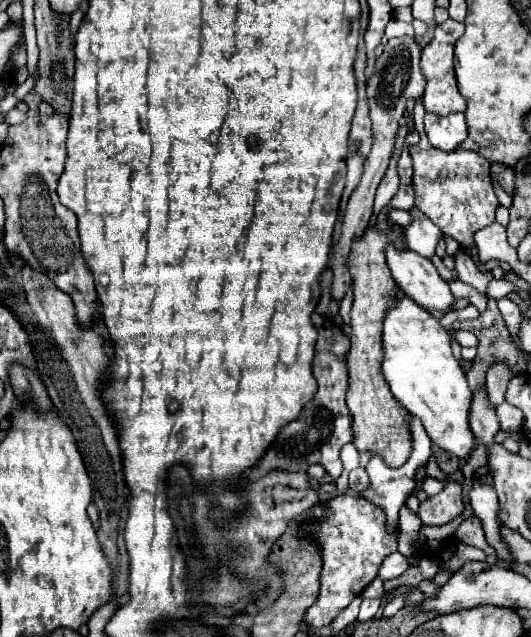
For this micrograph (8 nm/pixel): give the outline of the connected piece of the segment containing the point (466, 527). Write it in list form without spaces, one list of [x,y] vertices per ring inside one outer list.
[[[475,517],[465,519],[465,521],[457,527],[455,539],[459,539],[459,541],[465,543],[465,545],[479,547],[479,549],[485,551],[487,555],[495,555],[495,551],[491,551],[489,545],[487,545],[487,541],[485,541],[485,535],[483,535],[483,529],[481,529],[479,519],[475,519]]]

